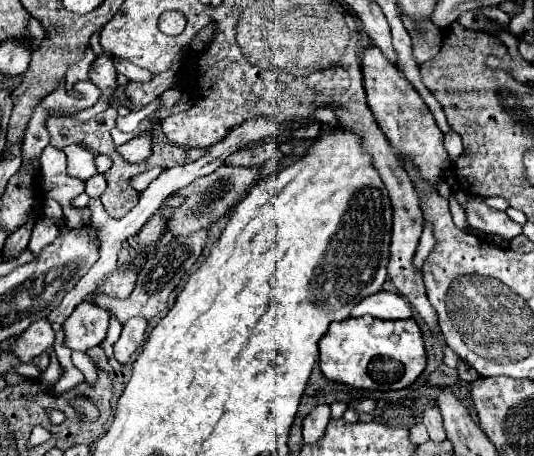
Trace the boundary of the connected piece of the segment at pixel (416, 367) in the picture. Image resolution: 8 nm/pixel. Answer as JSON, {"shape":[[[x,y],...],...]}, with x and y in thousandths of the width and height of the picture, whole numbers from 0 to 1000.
{"shape":[[[699,693],[624,706],[597,746],[597,807],[620,838],[725,860],[770,846],[796,811],[796,763],[777,702],[710,702]]]}

